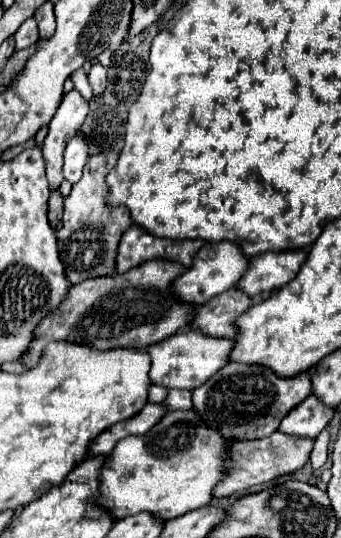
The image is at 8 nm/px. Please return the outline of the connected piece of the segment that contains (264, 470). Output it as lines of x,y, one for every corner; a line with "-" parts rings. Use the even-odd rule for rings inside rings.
280,430
268,438
262,438
262,440
238,440
238,442
234,442
234,446
230,450
230,462
228,462
226,476
214,488
214,496
216,498
230,496
230,494
236,494
244,488
250,488
254,484
264,484
264,482
270,482
278,476
292,474
292,472
300,470
308,462
312,446
314,446
314,440
302,438
302,436
300,438
298,436
286,436

